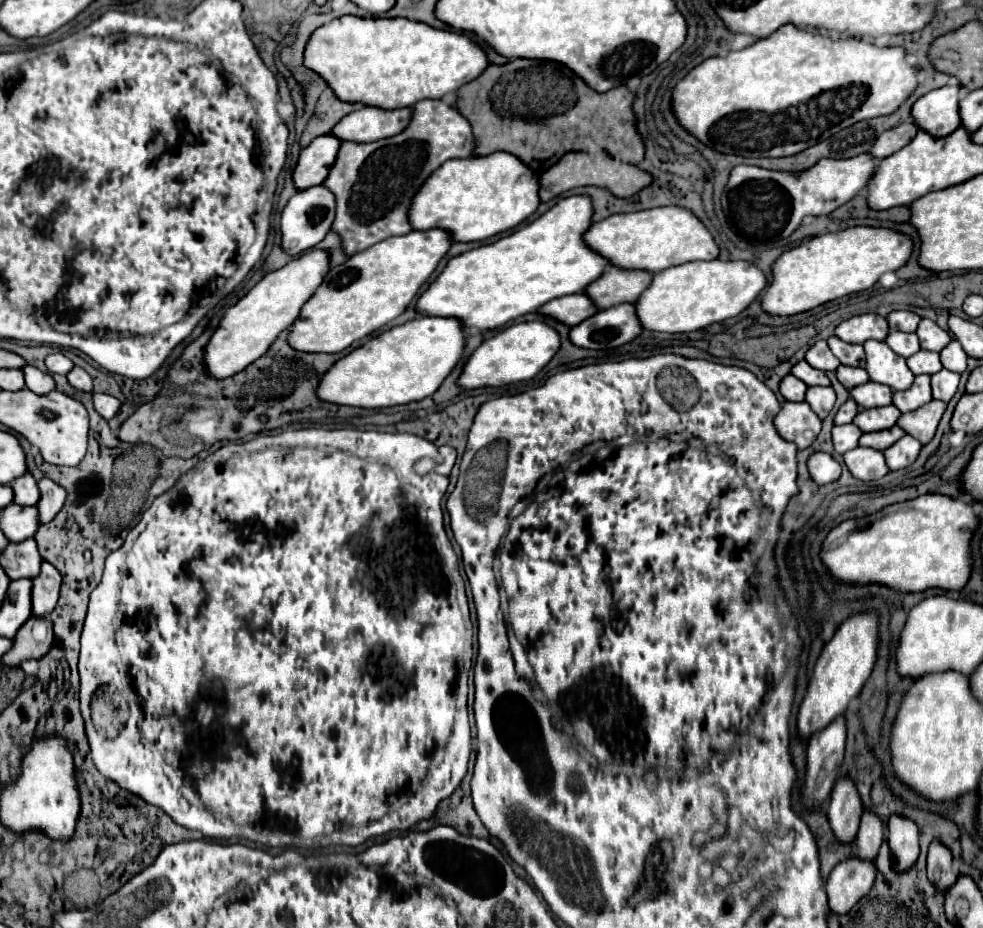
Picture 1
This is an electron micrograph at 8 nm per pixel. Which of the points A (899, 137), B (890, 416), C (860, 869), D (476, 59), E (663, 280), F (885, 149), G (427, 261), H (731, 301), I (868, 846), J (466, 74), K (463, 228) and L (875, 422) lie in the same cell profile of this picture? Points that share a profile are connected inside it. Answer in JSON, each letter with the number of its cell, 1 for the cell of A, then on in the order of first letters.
{"A":1,"B":2,"C":3,"D":4,"E":5,"F":1,"G":6,"H":5,"I":7,"J":4,"K":8,"L":2}

